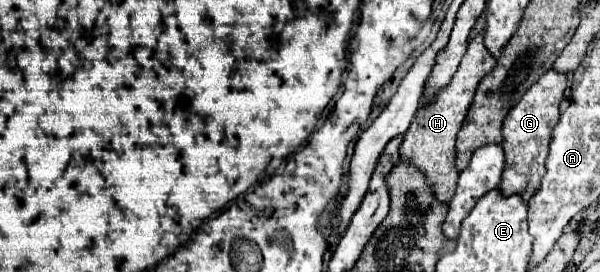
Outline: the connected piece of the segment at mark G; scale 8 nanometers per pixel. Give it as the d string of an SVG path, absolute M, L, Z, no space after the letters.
M550 69L522 95L522 99L506 115L504 129L502 129L502 135L504 135L502 147L506 155L506 167L500 181L500 189L504 195L518 193L528 201L534 195L534 189L538 189L538 181L542 179L542 173L544 173L550 135L560 117L558 105L564 97L564 89L566 89L566 75Z

